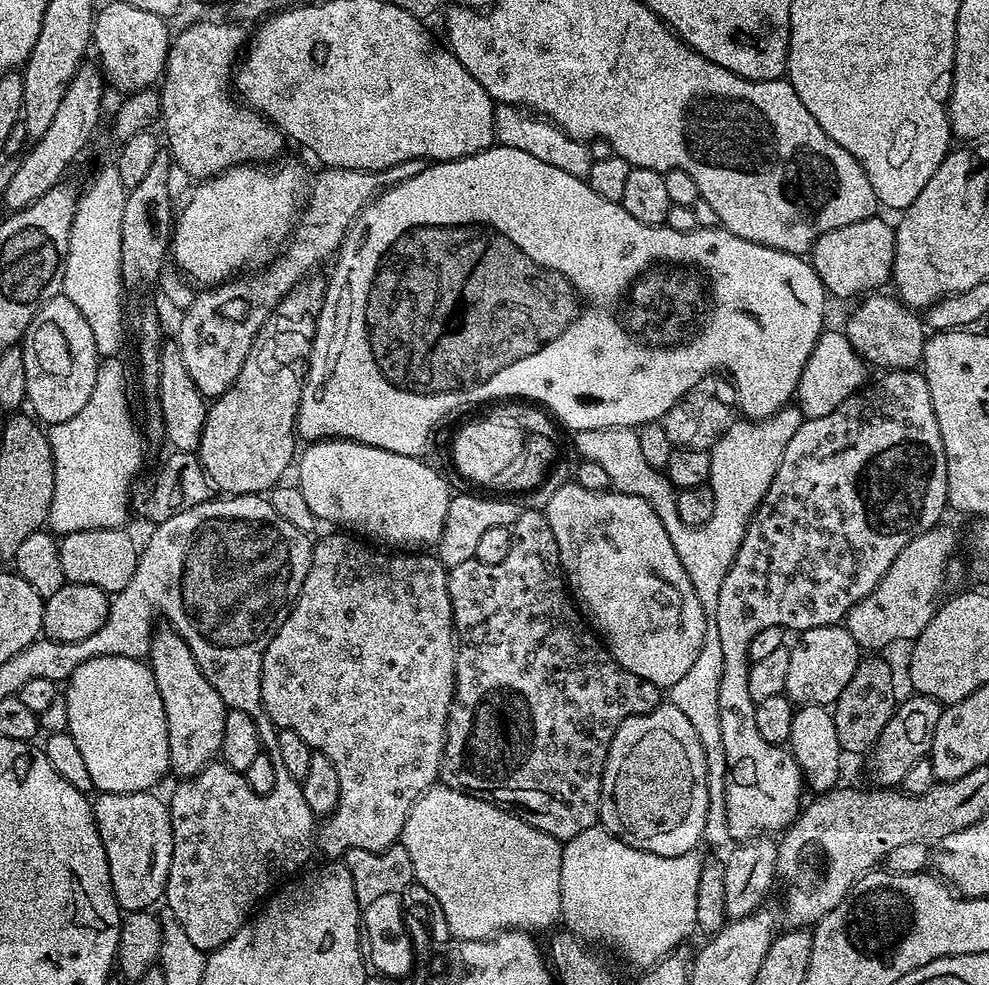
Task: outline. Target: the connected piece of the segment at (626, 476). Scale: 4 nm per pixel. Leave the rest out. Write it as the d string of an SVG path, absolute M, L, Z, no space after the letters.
M591 428L585 432L575 433L574 439L576 439L577 450L581 452L579 455L585 460L602 466L602 470L606 470L608 475L609 485L615 491L637 496L650 505L655 505L656 500L673 499L672 485L664 478L656 480L657 469L651 468L646 458L642 458L635 431L627 428Z

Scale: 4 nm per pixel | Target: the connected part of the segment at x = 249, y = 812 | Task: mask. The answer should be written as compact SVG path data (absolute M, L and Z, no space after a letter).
M213 762L201 768L195 776L181 779L179 781L181 784L172 792L172 800L170 799L170 811L172 814L172 861L168 871L168 881L164 887L163 899L166 901L166 904L168 900L168 908L172 911L171 919L182 926L186 938L190 938L190 942L194 942L194 946L198 946L200 951L205 954L225 944L236 933L237 928L241 927L249 919L249 917L247 918L248 911L256 903L259 905L269 895L270 889L273 887L271 884L275 882L276 876L282 875L283 872L292 872L299 864L306 863L308 851L314 848L314 824L312 828L314 814L310 810L310 806L306 806L303 787L298 783L297 777L289 776L288 771L278 762L274 763L274 774L275 786L271 791L265 793L256 792L248 785L247 775L236 772L223 762Z

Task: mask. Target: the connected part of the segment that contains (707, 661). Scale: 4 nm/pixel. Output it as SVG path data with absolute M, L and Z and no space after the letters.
M712 622L706 628L706 643L699 656L696 657L696 665L693 666L678 682L670 689L670 703L675 708L684 712L694 726L698 738L704 743L709 753L714 752L716 756L708 756L708 807L702 816L704 826L703 839L709 840L712 844L729 843L728 823L726 822L726 806L724 805L724 778L726 769L723 755L720 752L720 711L716 709L716 695L720 689L720 659L722 650L718 642L718 626Z

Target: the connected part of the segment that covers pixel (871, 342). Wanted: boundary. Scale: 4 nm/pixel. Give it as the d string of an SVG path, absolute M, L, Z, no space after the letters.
M876 292L867 295L864 301L861 302L849 316L846 326L844 326L844 333L851 346L857 353L865 360L865 363L873 367L880 366L882 370L910 370L917 367L924 355L925 337L924 326L921 321L912 322L910 320L911 313L909 309L893 295L886 296L884 292Z

